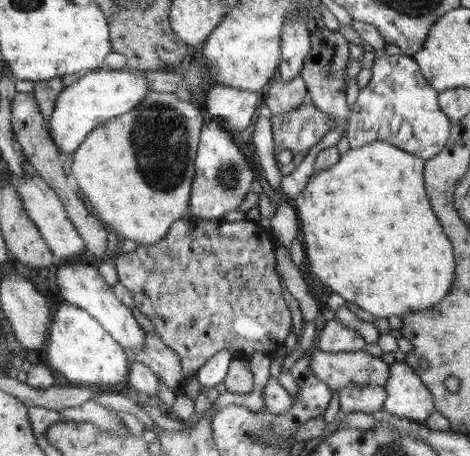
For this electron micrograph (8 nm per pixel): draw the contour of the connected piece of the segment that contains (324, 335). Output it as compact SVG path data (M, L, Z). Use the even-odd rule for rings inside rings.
M330 317L330 321L320 324L314 348L324 352L365 351L366 342L356 330L345 328L342 322Z

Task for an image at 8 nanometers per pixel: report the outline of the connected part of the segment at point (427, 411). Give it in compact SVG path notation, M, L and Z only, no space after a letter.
M406 361L390 364L390 376L385 384L387 397L384 410L388 415L425 424L435 412L432 393Z

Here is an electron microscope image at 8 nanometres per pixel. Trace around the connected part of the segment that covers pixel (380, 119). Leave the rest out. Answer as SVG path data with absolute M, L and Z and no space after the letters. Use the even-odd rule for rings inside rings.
M385 53L374 59L371 79L359 90L350 111L348 129L344 133L351 148L384 141L425 161L434 158L448 142L452 126L438 104L439 92L424 79L413 55Z

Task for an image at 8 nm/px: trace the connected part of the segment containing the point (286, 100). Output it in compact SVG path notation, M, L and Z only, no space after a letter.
M296 76L294 80L284 82L282 78L276 78L274 85L263 98L273 114L288 114L300 106L310 102L308 89L304 79Z

